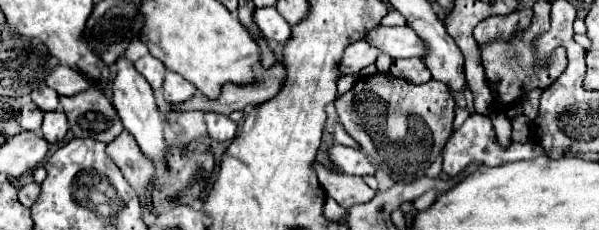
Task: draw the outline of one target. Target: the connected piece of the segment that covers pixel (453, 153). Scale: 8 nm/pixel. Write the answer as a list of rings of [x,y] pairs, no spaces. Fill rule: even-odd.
[[[474,112],[474,114],[470,114],[470,118],[462,124],[462,128],[460,128],[458,132],[454,132],[454,134],[450,136],[450,140],[446,142],[444,152],[442,152],[442,156],[444,156],[442,170],[448,172],[450,176],[456,176],[458,172],[462,172],[462,170],[464,170],[470,162],[474,162],[474,160],[478,160],[478,162],[482,162],[482,164],[486,164],[486,166],[500,166],[500,164],[504,164],[504,162],[534,158],[534,156],[542,156],[542,154],[546,154],[546,152],[542,150],[542,146],[538,146],[538,144],[534,144],[534,142],[526,142],[526,144],[514,142],[514,144],[512,144],[510,148],[506,148],[506,150],[500,148],[490,118],[484,116],[484,114]]]

